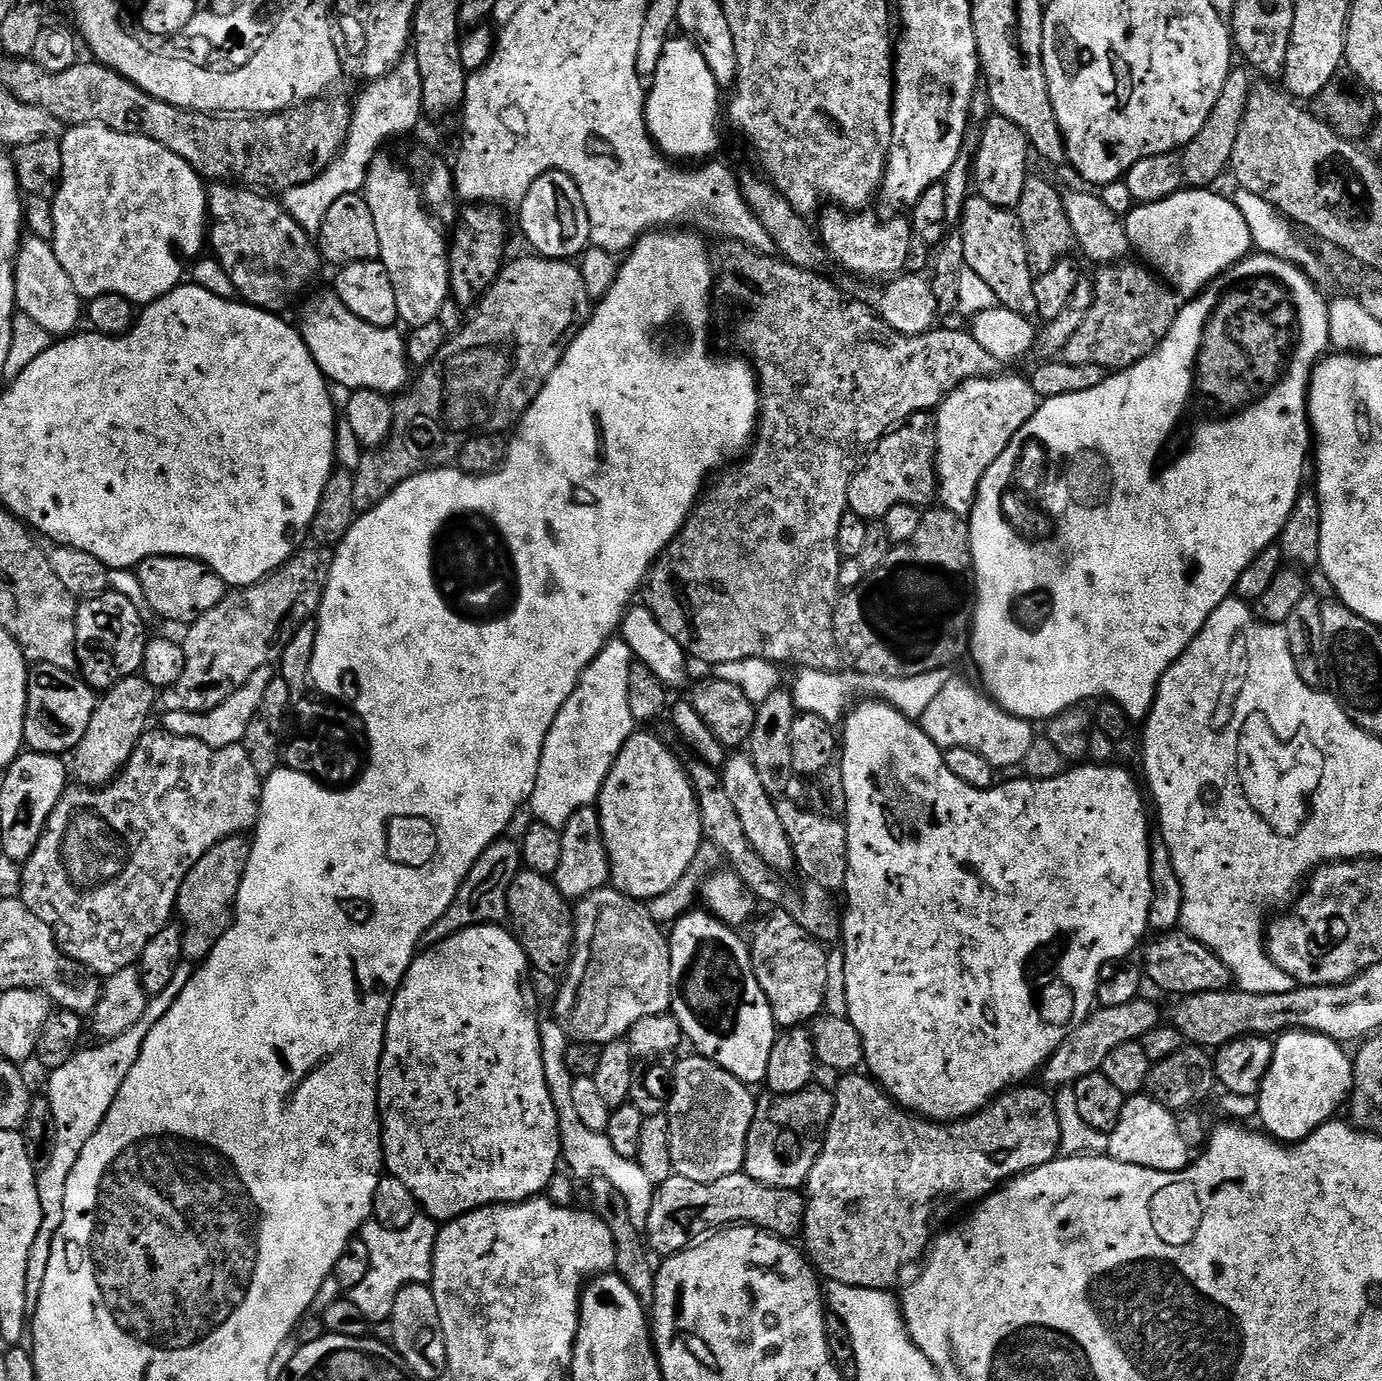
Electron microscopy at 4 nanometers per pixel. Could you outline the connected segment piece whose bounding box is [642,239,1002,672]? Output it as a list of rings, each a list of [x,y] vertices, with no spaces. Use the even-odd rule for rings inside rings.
[[[725,239],[723,243],[724,245],[714,252],[714,296],[719,303],[721,300],[730,311],[740,315],[736,340],[746,351],[752,352],[750,360],[756,369],[760,385],[758,435],[750,451],[743,457],[744,465],[740,469],[729,467],[723,473],[725,476],[713,488],[711,485],[707,489],[703,499],[692,509],[692,515],[688,517],[679,536],[668,543],[663,556],[653,564],[642,592],[642,600],[644,596],[643,603],[654,614],[658,626],[662,626],[662,630],[666,630],[666,634],[670,634],[670,638],[674,638],[674,642],[678,642],[678,646],[682,646],[693,661],[701,660],[704,664],[715,666],[722,662],[742,662],[746,658],[758,658],[777,666],[801,664],[799,667],[804,670],[834,672],[842,664],[840,647],[836,644],[834,634],[834,614],[842,595],[842,557],[838,550],[838,526],[848,511],[848,491],[857,468],[868,453],[905,420],[919,412],[932,412],[939,408],[943,400],[959,384],[997,375],[1002,364],[994,358],[994,354],[990,354],[990,350],[982,350],[982,346],[978,346],[971,331],[959,332],[956,328],[940,326],[925,336],[898,334],[898,330],[886,326],[886,322],[880,319],[869,305],[867,308],[856,300],[844,300],[843,290],[835,288],[826,277],[819,276],[819,271],[799,268],[798,265],[789,264],[776,256],[764,256],[736,240]]]

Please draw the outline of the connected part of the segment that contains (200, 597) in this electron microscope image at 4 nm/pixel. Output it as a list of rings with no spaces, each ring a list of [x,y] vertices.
[[[155,556],[146,558],[134,569],[138,582],[142,582],[144,603],[153,608],[164,620],[172,624],[193,624],[202,614],[214,610],[226,594],[224,580],[217,572],[200,560],[189,556]]]

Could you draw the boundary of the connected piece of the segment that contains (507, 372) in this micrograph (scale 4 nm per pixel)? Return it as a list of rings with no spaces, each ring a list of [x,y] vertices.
[[[527,254],[521,260],[509,259],[504,267],[500,269],[500,275],[492,287],[484,293],[479,301],[478,307],[475,309],[476,317],[469,319],[464,324],[460,332],[448,338],[442,346],[437,356],[430,363],[419,369],[420,377],[411,381],[410,387],[403,394],[397,395],[394,400],[392,409],[392,434],[390,442],[385,444],[379,450],[368,450],[362,458],[362,462],[353,471],[354,482],[354,506],[357,513],[363,514],[373,509],[380,501],[385,500],[404,480],[416,476],[419,472],[427,472],[429,468],[446,468],[455,465],[460,458],[460,445],[466,440],[471,440],[473,436],[499,436],[515,429],[516,425],[526,414],[526,410],[534,402],[534,398],[538,398],[538,394],[542,390],[542,386],[546,386],[546,382],[550,378],[550,374],[554,374],[554,370],[558,366],[558,362],[564,357],[564,352],[576,337],[583,325],[588,323],[588,319],[592,317],[594,311],[593,301],[590,299],[586,290],[586,282],[582,282],[582,274],[579,267],[575,263],[566,260],[550,260],[539,254]]]

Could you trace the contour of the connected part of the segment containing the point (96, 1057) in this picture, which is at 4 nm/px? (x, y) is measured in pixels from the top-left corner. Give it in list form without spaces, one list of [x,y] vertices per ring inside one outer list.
[[[182,962],[174,974],[174,982],[170,982],[170,986],[166,986],[166,990],[162,990],[162,994],[149,999],[148,1008],[142,1014],[142,1018],[138,1018],[138,1022],[134,1026],[130,1026],[130,1030],[126,1030],[126,1034],[122,1034],[113,1040],[97,1043],[95,1045],[97,1048],[85,1047],[77,1052],[75,1056],[72,1056],[70,1062],[66,1062],[66,1066],[51,1069],[49,1076],[52,1077],[48,1080],[46,1097],[49,1106],[52,1107],[52,1122],[55,1128],[55,1136],[52,1140],[49,1166],[40,1170],[36,1178],[38,1198],[42,1202],[42,1226],[38,1230],[38,1238],[34,1238],[34,1246],[30,1246],[30,1262],[26,1266],[26,1294],[29,1301],[35,1302],[39,1298],[42,1282],[46,1278],[46,1266],[50,1266],[52,1243],[56,1237],[58,1226],[62,1226],[62,1214],[64,1213],[64,1203],[66,1202],[66,1178],[70,1178],[70,1170],[74,1170],[74,1162],[78,1162],[86,1142],[90,1142],[90,1138],[94,1138],[98,1126],[102,1126],[102,1122],[106,1118],[106,1114],[110,1110],[118,1090],[122,1090],[122,1082],[126,1082],[126,1074],[130,1074],[134,1062],[138,1062],[138,1054],[142,1050],[150,1030],[154,1030],[154,1026],[158,1026],[158,1022],[162,1022],[162,1018],[166,1018],[166,1014],[170,1010],[170,1006],[174,1006],[178,994],[182,994],[182,990],[186,990],[193,971],[194,968],[191,963]]]

